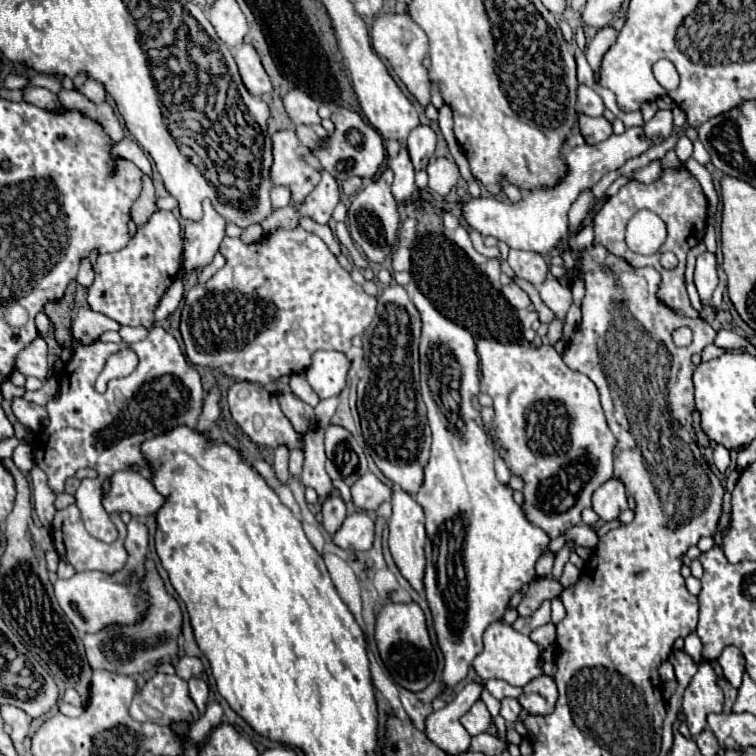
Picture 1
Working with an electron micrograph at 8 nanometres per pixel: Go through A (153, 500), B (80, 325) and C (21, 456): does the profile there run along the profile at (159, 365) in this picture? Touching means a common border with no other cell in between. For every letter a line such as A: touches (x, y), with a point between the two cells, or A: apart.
A: touches (119, 470)
B: touches (86, 344)
C: touches (33, 455)

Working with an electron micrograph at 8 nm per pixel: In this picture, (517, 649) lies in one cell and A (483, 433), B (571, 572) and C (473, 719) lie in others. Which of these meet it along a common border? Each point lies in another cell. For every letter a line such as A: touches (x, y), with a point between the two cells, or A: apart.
A: touches (482, 639)
B: apart
C: apart

